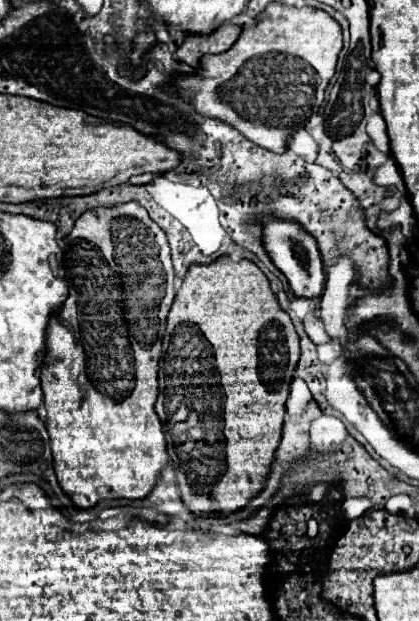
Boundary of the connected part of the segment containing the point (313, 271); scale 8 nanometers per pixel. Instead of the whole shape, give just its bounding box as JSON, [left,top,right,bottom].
[262,218,324,296]

